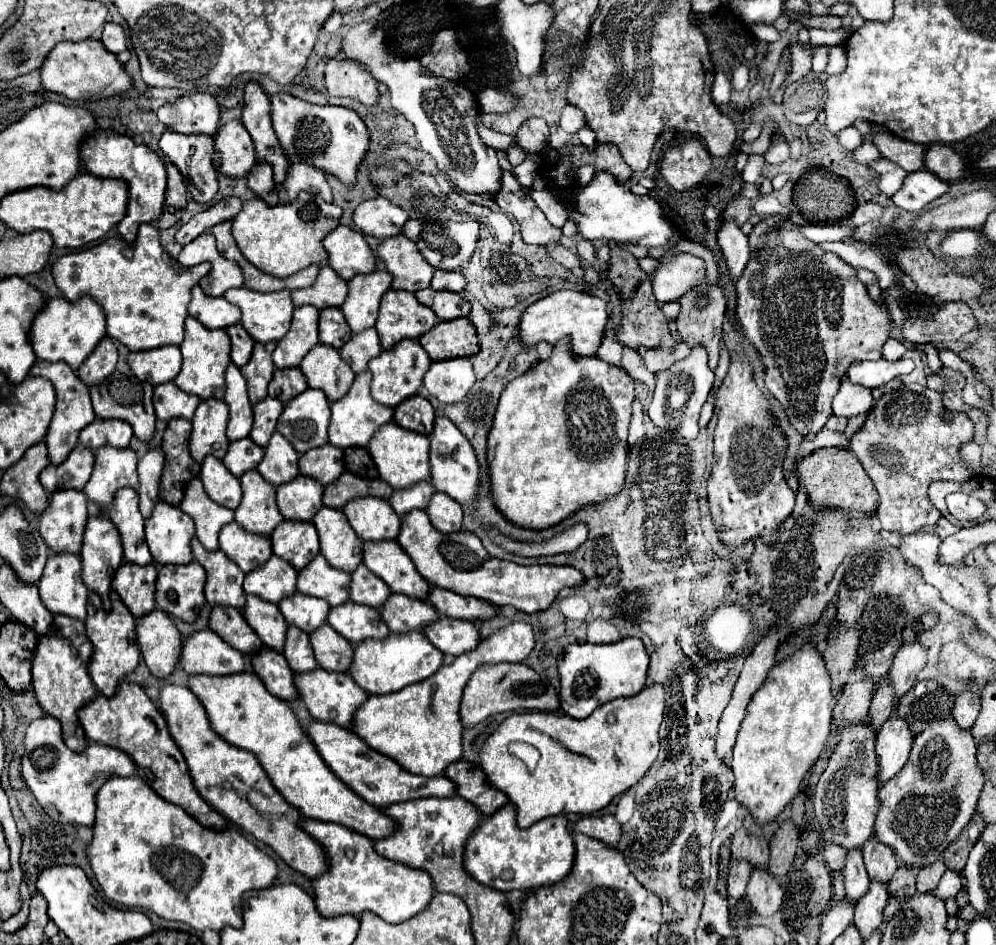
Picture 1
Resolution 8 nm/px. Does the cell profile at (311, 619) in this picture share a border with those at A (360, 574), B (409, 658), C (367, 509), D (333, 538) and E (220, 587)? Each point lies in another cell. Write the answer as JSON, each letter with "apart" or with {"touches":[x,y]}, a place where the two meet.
{"A":"apart","B":"apart","C":"apart","D":"apart","E":"apart"}

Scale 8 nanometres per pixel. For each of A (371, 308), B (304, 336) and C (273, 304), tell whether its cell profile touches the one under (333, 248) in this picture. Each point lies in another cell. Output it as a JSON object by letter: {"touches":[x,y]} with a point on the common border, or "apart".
{"A":{"touches":[360,274]},"B":"apart","C":"apart"}

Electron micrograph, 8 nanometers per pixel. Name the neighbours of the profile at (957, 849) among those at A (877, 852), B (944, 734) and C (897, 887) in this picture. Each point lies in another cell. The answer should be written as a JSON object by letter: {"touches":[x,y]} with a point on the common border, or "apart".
{"A":"apart","B":{"touches":[954,840]},"C":"apart"}

